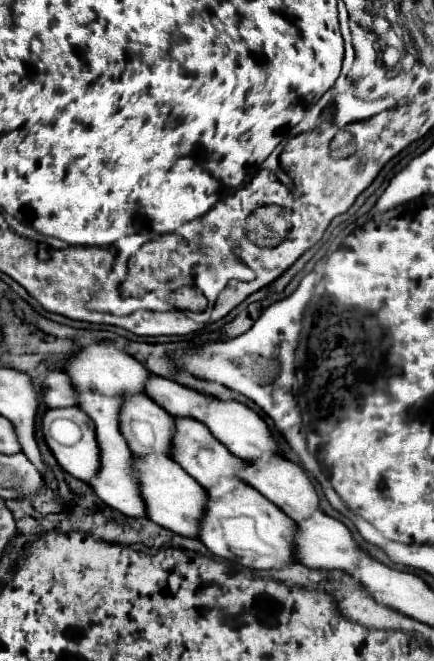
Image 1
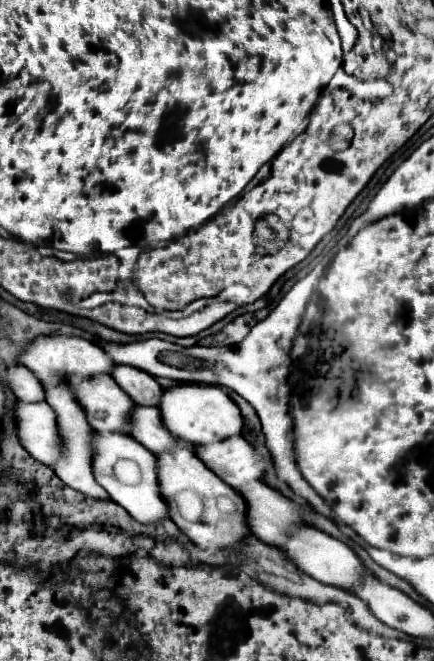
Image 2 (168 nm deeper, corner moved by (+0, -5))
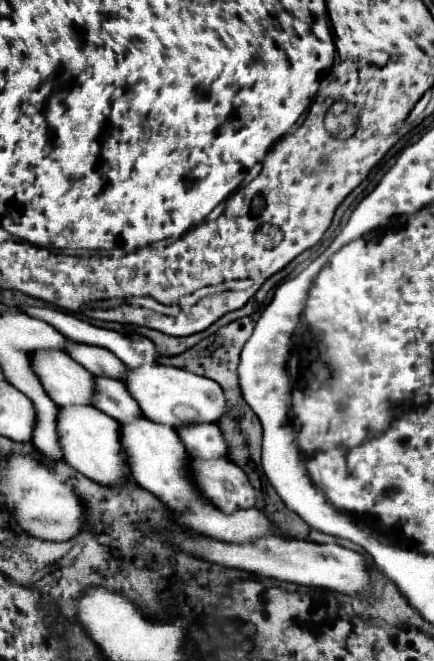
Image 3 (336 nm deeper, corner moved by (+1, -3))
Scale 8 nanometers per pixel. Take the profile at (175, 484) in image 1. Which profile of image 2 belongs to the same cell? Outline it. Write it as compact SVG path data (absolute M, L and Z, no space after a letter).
M94 432L94 478L106 488L106 492L110 492L110 498L128 510L138 522L148 524L168 518L166 502L160 498L156 480L154 454L132 436L102 436L102 432Z

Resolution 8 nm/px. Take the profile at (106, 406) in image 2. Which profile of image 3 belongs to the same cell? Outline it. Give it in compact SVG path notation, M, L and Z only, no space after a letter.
M37 354L37 358L33 358L33 366L37 366L37 374L41 374L45 392L53 398L53 402L59 406L93 406L95 376L69 354Z

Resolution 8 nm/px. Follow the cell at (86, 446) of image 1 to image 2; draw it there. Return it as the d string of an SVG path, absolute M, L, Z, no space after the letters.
M18 400L14 418L20 444L26 448L26 452L30 452L30 456L34 456L38 462L52 466L60 456L54 410L46 402L34 404Z

